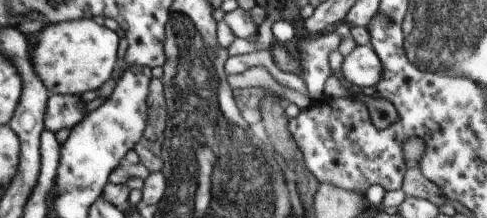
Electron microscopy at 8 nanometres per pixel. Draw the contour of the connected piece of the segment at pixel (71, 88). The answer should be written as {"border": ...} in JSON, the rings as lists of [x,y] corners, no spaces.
{"border":[[[78,18],[46,24],[35,33],[36,40],[28,47],[34,73],[50,94],[82,95],[98,87],[112,75],[116,63],[117,35],[90,18]]]}

